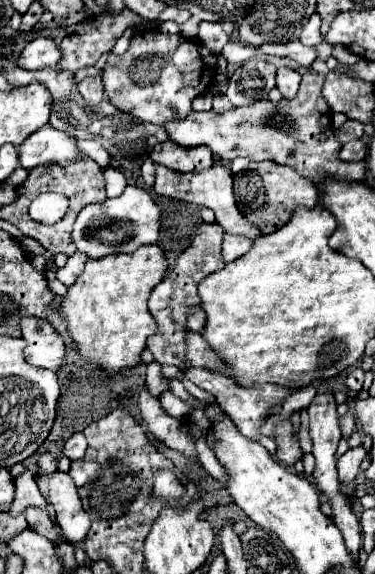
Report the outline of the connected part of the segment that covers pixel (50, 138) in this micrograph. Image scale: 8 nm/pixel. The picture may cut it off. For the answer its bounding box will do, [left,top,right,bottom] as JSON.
[18,125,78,169]

